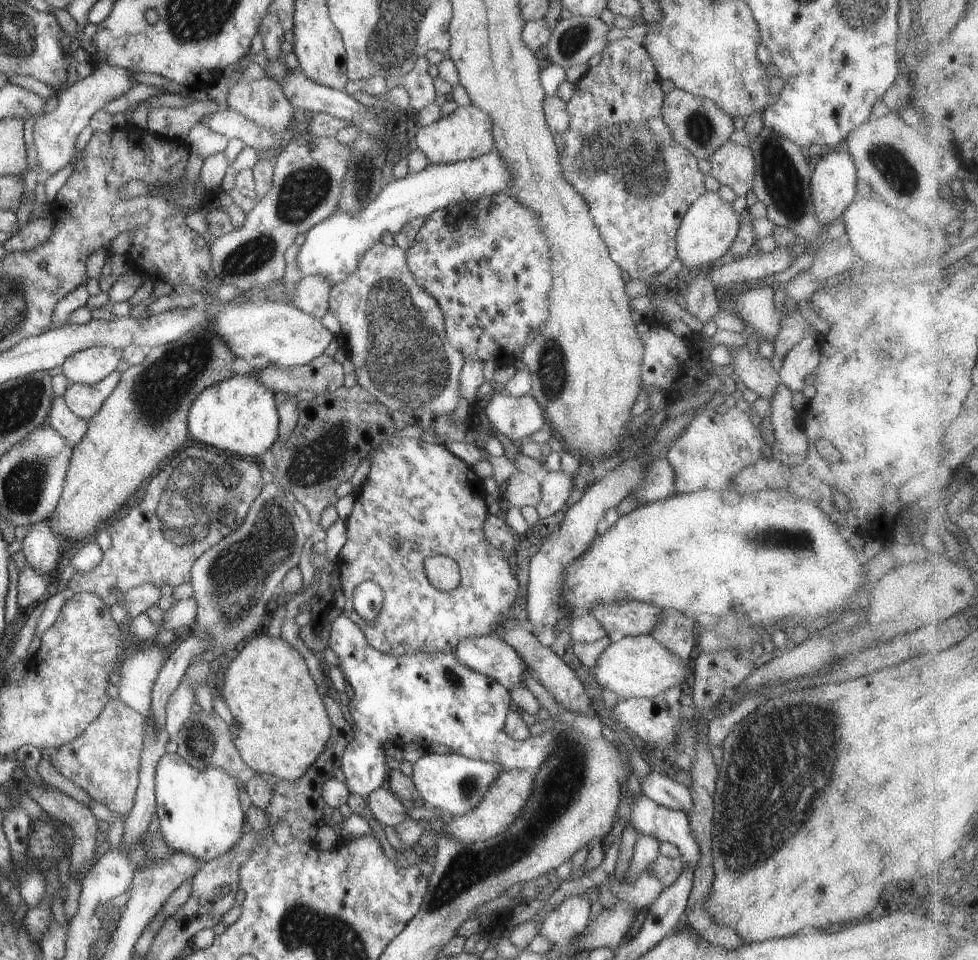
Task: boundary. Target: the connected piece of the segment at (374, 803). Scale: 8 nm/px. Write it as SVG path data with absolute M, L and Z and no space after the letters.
M377 788L366 797L366 800L368 800L368 808L374 814L374 819L383 825L395 827L409 817L409 806L398 800L394 793L388 792L386 788Z

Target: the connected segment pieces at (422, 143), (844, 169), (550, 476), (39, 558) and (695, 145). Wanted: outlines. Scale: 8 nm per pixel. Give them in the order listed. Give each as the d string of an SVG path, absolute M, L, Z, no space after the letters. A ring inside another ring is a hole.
M474 105L458 106L448 116L419 128L416 144L432 164L450 164L482 156L495 148L492 116Z
M847 152L825 153L813 161L813 172L810 176L810 192L812 192L812 204L818 220L827 225L832 224L846 212L846 208L858 197L857 183L860 181L857 175L854 158Z
M558 470L539 477L542 494L540 494L540 502L535 506L536 510L541 517L554 516L572 494L573 476Z
M46 520L28 526L22 550L30 568L34 568L40 574L50 574L52 577L56 572L62 546L62 542L54 536L54 532L50 532Z
M675 88L666 94L662 104L662 118L672 130L672 136L678 144L682 144L692 156L697 159L707 159L717 148L720 148L734 132L732 116L718 108L715 102L708 98L700 98L688 94L685 90Z

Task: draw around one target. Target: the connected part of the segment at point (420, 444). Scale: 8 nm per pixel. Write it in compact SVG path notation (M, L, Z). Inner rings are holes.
M390 436L387 441L377 447L373 452L370 452L371 465L370 471L361 484L359 494L355 497L354 506L350 516L345 520L347 526L347 541L342 550L340 550L340 558L337 563L337 572L340 575L340 582L342 583L342 590L345 596L345 607L343 614L350 620L353 620L364 633L368 644L383 653L388 653L390 656L406 656L406 654L414 654L414 652L455 652L458 642L464 638L474 638L474 636L486 636L492 634L498 629L500 624L503 624L507 617L511 617L511 608L514 605L518 594L518 580L512 574L510 565L508 564L507 553L494 546L488 544L488 540L484 538L483 522L488 516L488 508L486 506L486 495L483 480L476 475L472 466L468 465L464 460L456 457L451 453L444 444L431 444L422 439ZM397 541L399 546L394 548L393 542ZM436 555L442 555L451 558L458 564L461 579L460 584L456 588L444 592L434 588L428 576L426 576L426 569L424 562L426 558ZM364 581L372 581L378 583L378 586L384 591L384 602L382 602L382 610L376 616L374 622L368 622L360 616L353 607L353 589L358 583Z

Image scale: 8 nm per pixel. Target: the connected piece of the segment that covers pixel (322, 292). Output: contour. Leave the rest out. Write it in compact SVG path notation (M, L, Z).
M316 274L302 277L290 304L294 309L321 319L328 312L330 289L330 280L324 276Z

